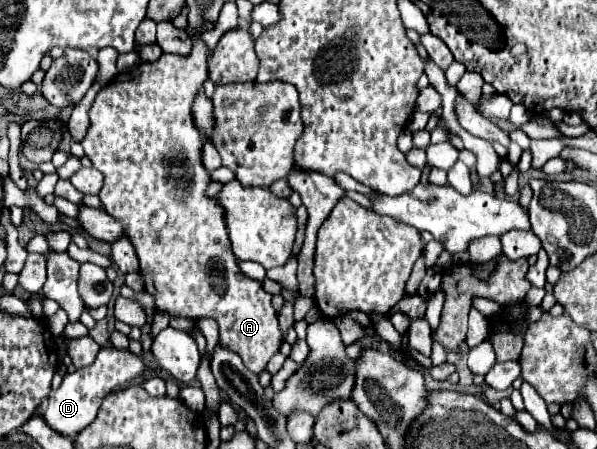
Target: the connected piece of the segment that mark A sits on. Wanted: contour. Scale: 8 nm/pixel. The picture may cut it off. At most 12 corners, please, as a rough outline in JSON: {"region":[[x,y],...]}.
{"region":[[208,45],[112,79],[84,153],[156,309],[214,317],[260,373],[282,345],[208,197]]}

